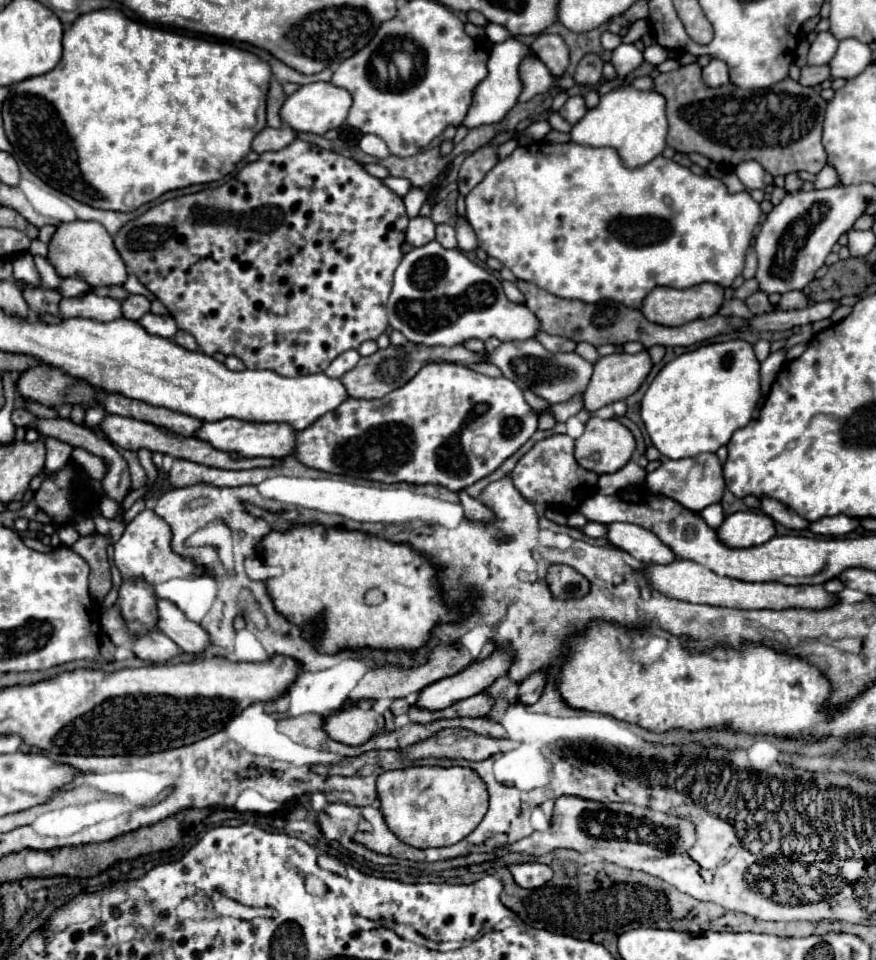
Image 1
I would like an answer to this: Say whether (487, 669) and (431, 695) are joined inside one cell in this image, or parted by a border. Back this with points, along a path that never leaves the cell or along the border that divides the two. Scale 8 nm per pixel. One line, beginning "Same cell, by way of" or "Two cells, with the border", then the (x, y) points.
Same cell, by way of (459, 686)

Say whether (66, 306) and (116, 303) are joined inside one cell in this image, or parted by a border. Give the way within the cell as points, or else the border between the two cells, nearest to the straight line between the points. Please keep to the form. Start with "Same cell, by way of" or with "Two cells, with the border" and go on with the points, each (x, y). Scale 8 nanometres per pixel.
Same cell, by way of (91, 307)

